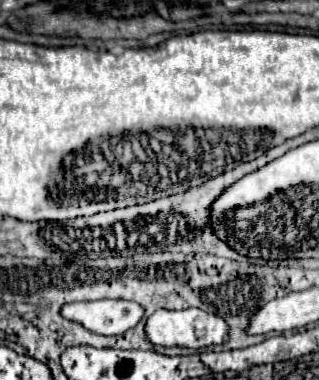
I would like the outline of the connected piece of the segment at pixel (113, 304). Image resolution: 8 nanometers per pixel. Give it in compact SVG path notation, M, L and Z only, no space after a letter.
M94 300L94 302L72 302L62 306L62 316L80 322L84 328L96 334L124 334L134 328L144 308L132 300Z

